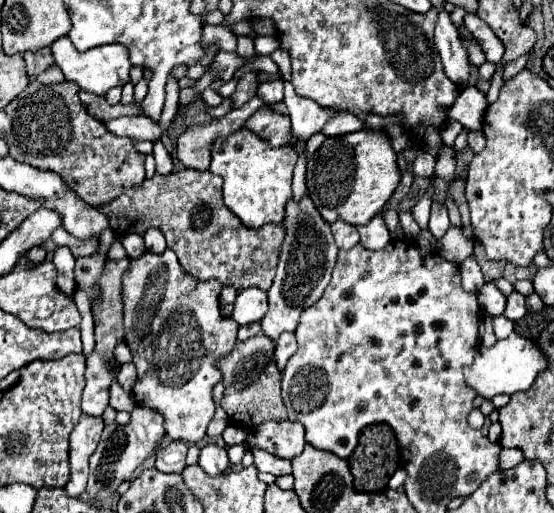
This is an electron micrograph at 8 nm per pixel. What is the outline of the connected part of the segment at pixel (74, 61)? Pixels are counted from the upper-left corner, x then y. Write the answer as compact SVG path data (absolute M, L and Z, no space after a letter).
M67 36L55 40L51 44L53 58L57 66L63 70L65 78L75 82L77 86L93 92L93 94L107 94L113 86L123 86L129 82L129 70L131 70L131 60L127 60L127 48L123 44L107 44L107 46L97 46L87 52L79 52L73 48L71 40Z

